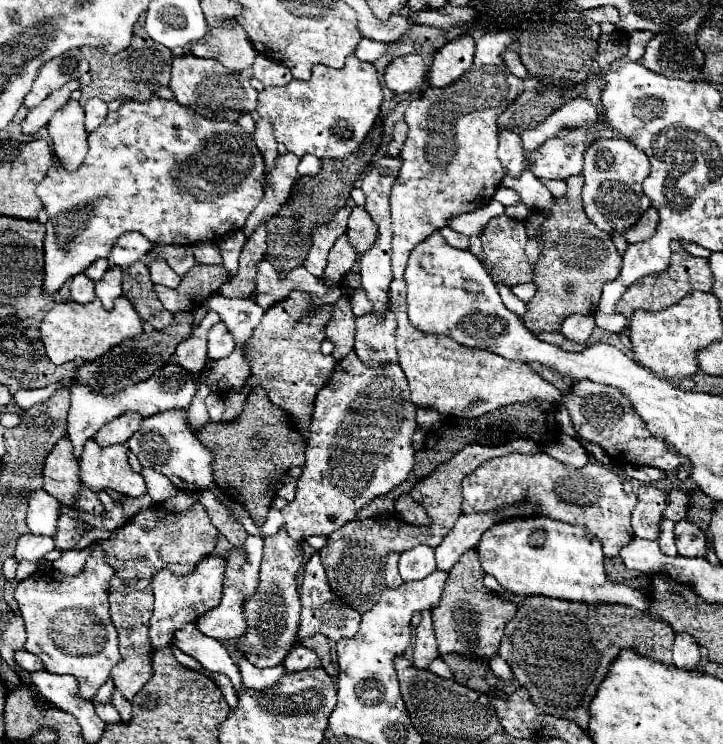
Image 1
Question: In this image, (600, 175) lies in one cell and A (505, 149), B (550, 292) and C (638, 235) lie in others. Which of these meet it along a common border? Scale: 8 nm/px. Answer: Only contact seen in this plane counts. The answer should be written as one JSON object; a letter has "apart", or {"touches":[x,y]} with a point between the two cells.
{"A":"apart","B":{"touches":[584,211]},"C":{"touches":[637,220]}}

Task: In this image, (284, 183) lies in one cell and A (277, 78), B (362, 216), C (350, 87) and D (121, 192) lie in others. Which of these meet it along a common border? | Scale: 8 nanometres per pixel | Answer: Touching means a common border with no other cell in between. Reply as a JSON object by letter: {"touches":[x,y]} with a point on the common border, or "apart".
{"A":"apart","B":"apart","C":{"touches":[293,153]},"D":{"touches":[257,202]}}

